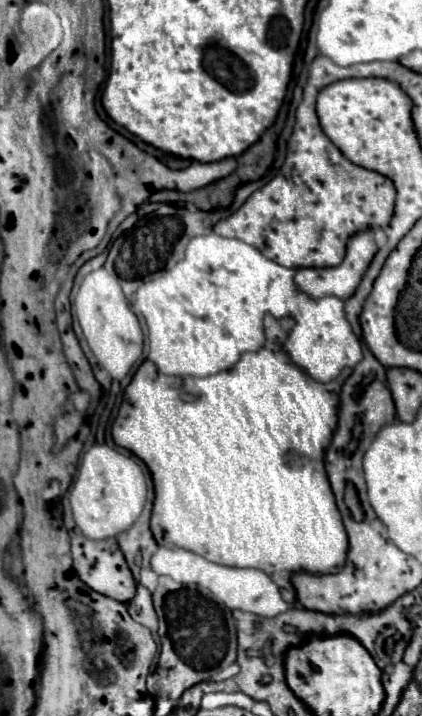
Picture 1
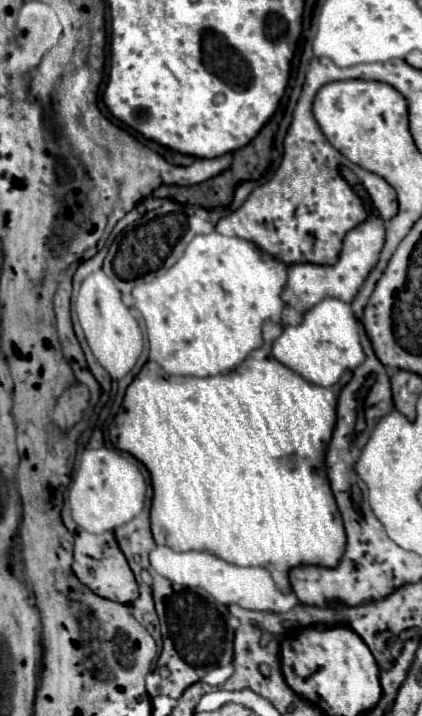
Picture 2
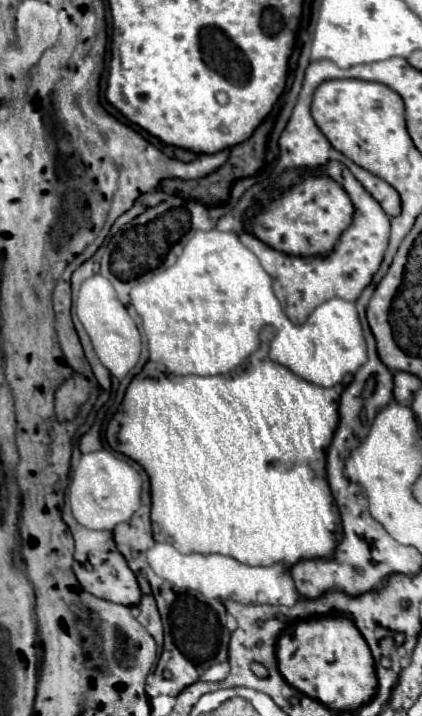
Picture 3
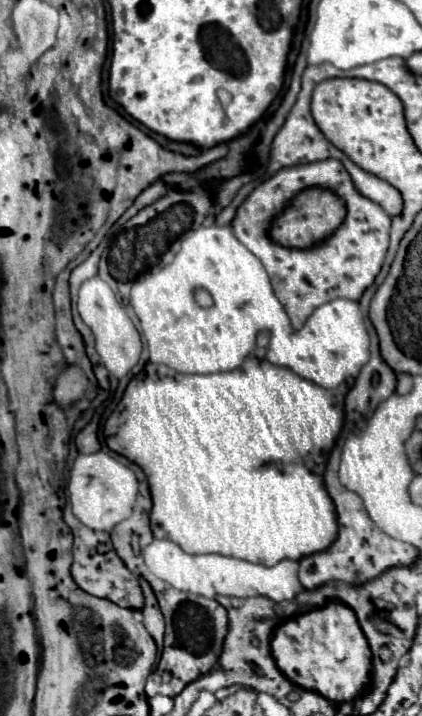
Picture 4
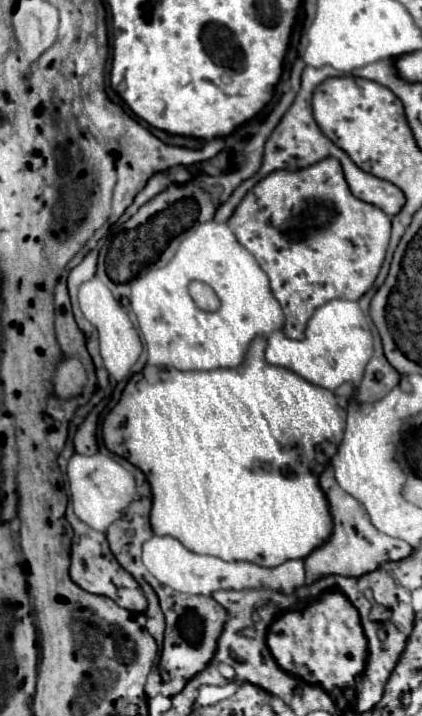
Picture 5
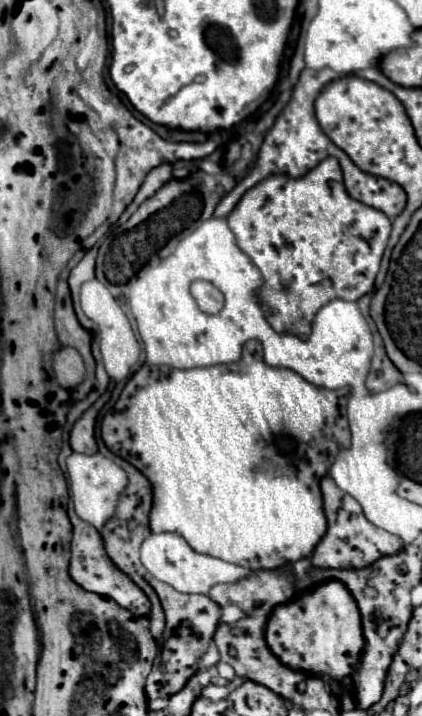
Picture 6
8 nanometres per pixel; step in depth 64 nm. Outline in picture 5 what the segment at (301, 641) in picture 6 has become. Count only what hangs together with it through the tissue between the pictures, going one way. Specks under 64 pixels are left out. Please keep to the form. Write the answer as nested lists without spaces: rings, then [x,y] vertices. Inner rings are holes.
[[[338,590],[324,594],[302,612],[288,612],[276,618],[268,630],[268,648],[278,666],[304,680],[306,684],[318,684],[326,692],[334,686],[354,688],[356,678],[364,674],[368,640],[360,626],[356,608]]]

